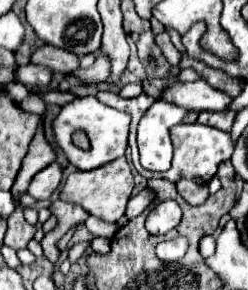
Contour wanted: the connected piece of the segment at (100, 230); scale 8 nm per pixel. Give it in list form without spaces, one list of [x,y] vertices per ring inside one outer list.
[[[88,216],[88,220],[86,220],[84,224],[86,224],[86,228],[88,228],[94,236],[106,236],[106,238],[112,238],[114,232],[118,230],[116,224],[104,224],[102,220],[98,220],[98,218],[94,218],[94,216]]]

